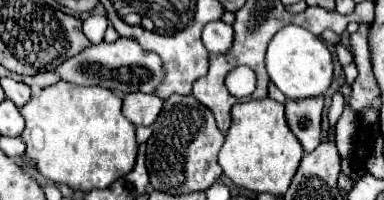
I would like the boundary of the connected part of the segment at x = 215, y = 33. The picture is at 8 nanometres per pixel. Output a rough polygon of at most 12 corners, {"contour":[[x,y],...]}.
{"contour":[[222,20],[204,26],[208,52],[224,54],[232,46],[232,26]]}

